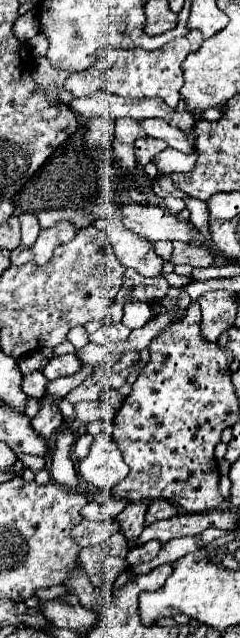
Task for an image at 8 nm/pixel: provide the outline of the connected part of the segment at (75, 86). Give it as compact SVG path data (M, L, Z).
M189 31L185 37L173 39L163 49L155 51L143 51L143 49L111 49L103 53L91 69L85 73L73 73L67 77L63 89L69 91L73 97L85 97L95 91L105 91L121 97L131 97L131 99L145 99L145 97L159 97L163 99L169 107L177 107L183 87L183 71L181 63L185 57L193 51L197 51L203 43L201 33Z

